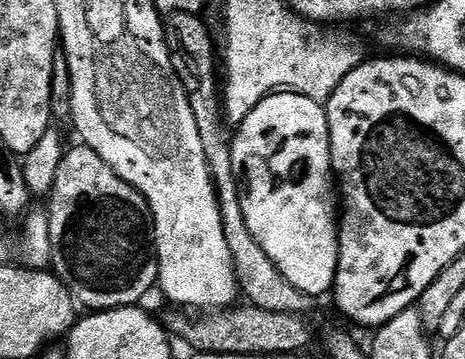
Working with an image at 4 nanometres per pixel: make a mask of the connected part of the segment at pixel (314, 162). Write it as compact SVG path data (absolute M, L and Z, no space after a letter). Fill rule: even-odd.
M284 90L274 92L273 95L265 96L261 99L259 106L255 106L255 110L251 110L251 114L247 114L245 121L236 125L235 132L237 132L237 137L234 135L231 140L231 147L233 149L231 162L233 163L233 173L237 179L237 189L239 190L239 198L241 199L243 218L247 218L247 230L251 230L255 242L259 242L259 246L263 246L267 258L271 258L273 265L285 275L287 282L291 282L291 286L295 286L310 298L321 296L324 292L326 295L332 289L337 277L337 263L339 262L339 246L337 245L339 208L335 203L334 197L333 200L329 197L329 180L331 184L329 123L325 117L324 107L316 100L300 96L298 92L287 92Z

